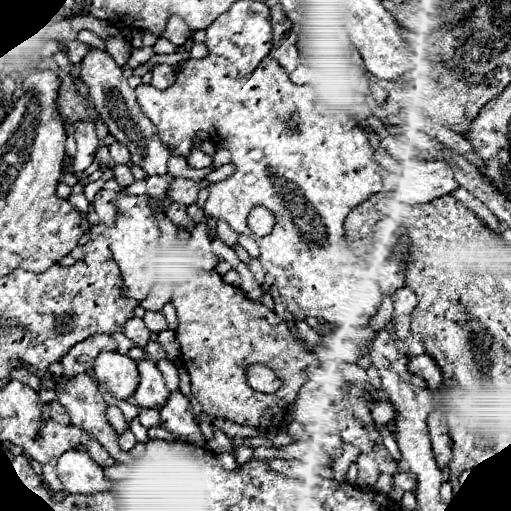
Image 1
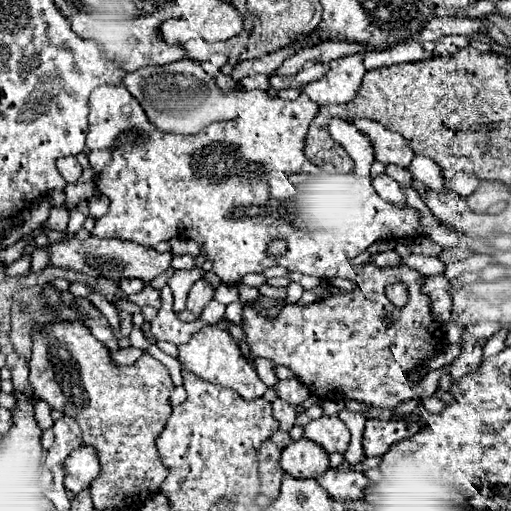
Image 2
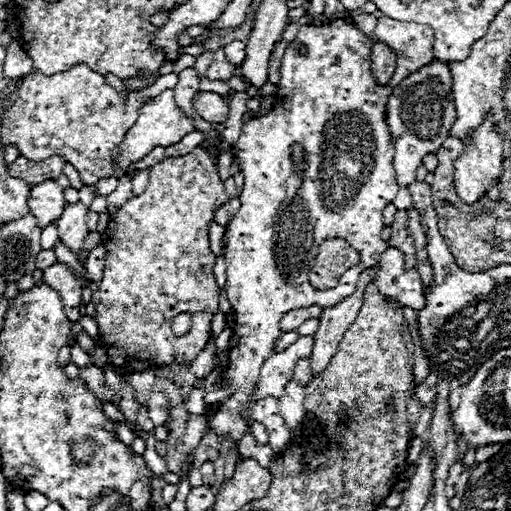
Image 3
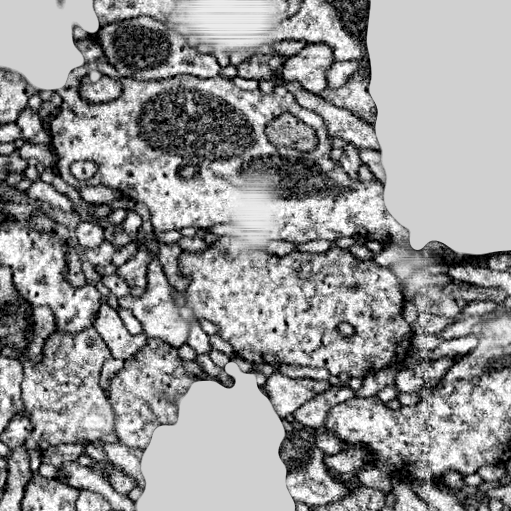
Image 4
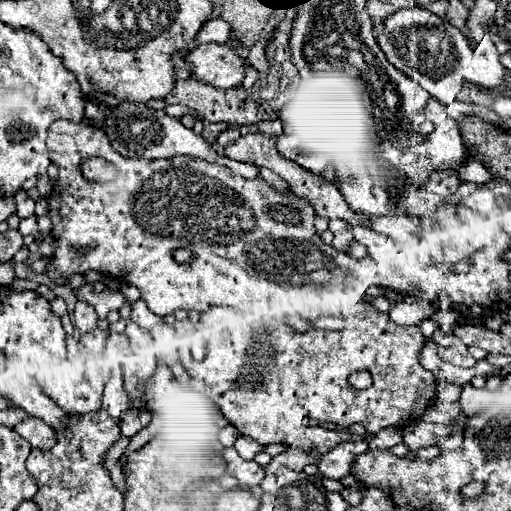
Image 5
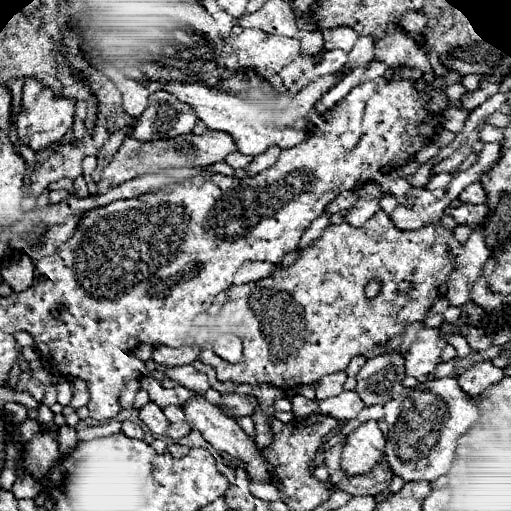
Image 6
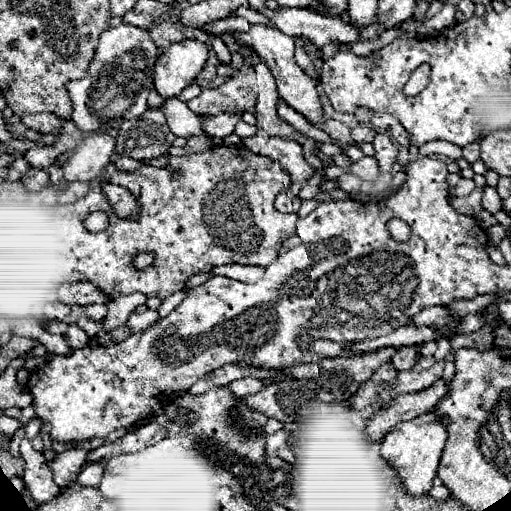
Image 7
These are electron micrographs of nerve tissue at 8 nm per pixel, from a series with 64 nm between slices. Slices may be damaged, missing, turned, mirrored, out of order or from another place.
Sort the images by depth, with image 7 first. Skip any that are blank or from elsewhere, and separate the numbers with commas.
7, 6, 5, 4, 3, 2, 1

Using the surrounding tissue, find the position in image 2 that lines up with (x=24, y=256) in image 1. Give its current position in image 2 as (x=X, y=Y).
(x=152, y=426)

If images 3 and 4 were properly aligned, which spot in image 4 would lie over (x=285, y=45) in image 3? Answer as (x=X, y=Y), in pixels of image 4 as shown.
(x=76, y=185)

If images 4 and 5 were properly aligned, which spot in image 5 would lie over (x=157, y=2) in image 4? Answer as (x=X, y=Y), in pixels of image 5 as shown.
(x=152, y=83)

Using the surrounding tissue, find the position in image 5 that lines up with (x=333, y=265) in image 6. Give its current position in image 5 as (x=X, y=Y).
(x=347, y=336)

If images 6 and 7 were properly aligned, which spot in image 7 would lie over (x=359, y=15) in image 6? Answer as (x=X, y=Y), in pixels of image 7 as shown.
(x=92, y=501)

